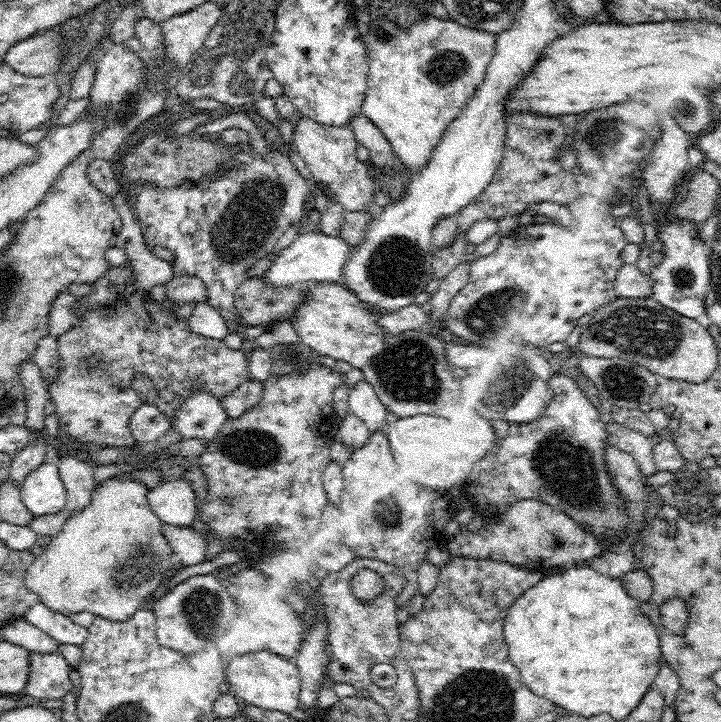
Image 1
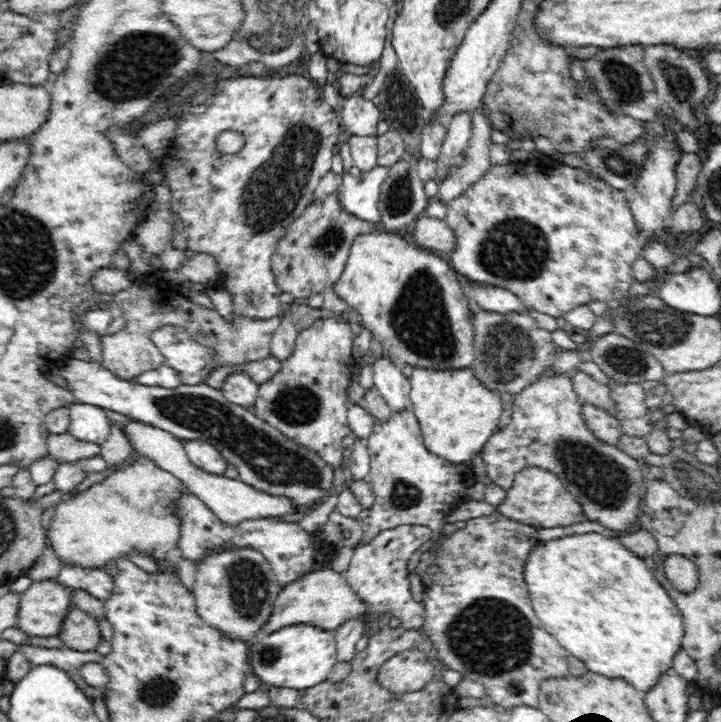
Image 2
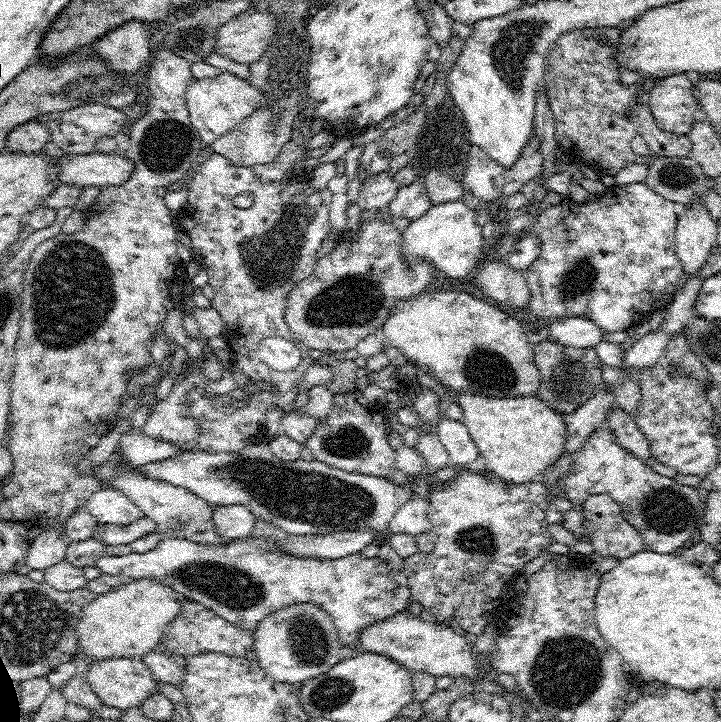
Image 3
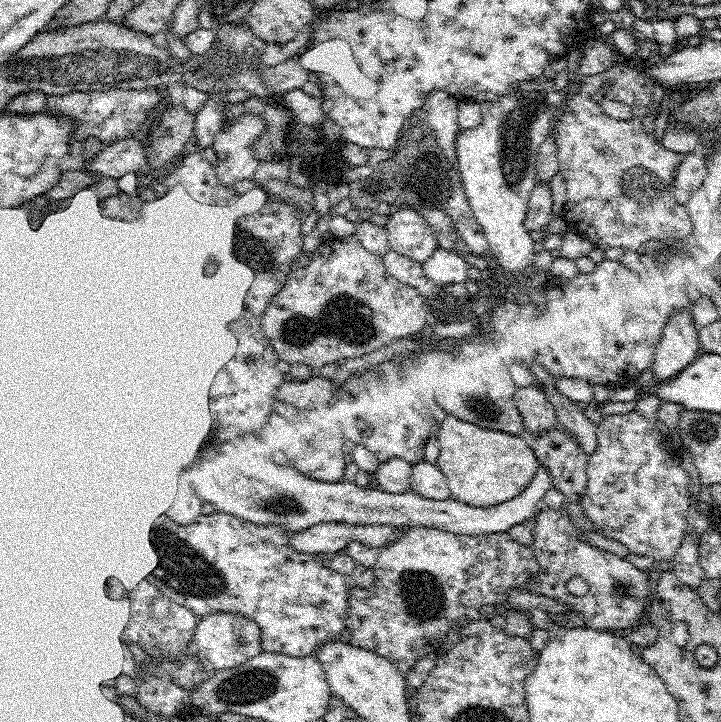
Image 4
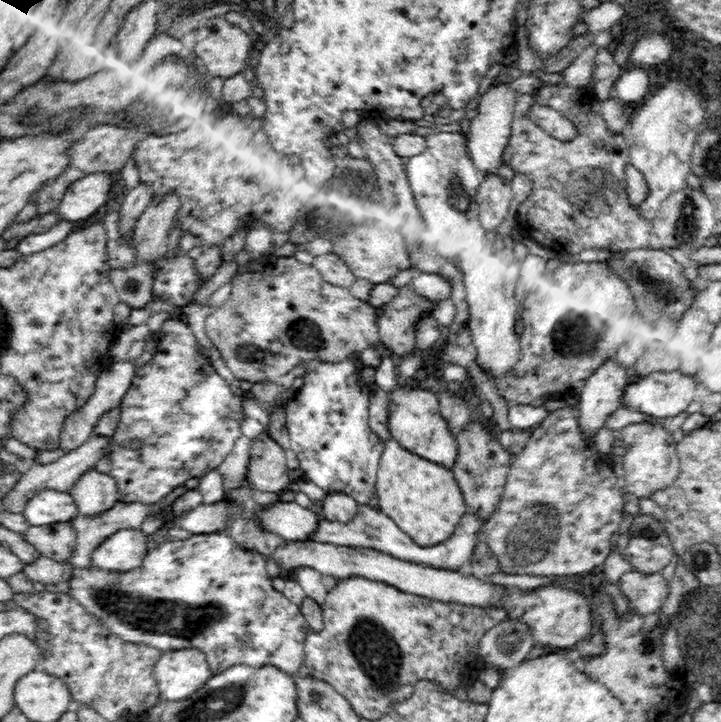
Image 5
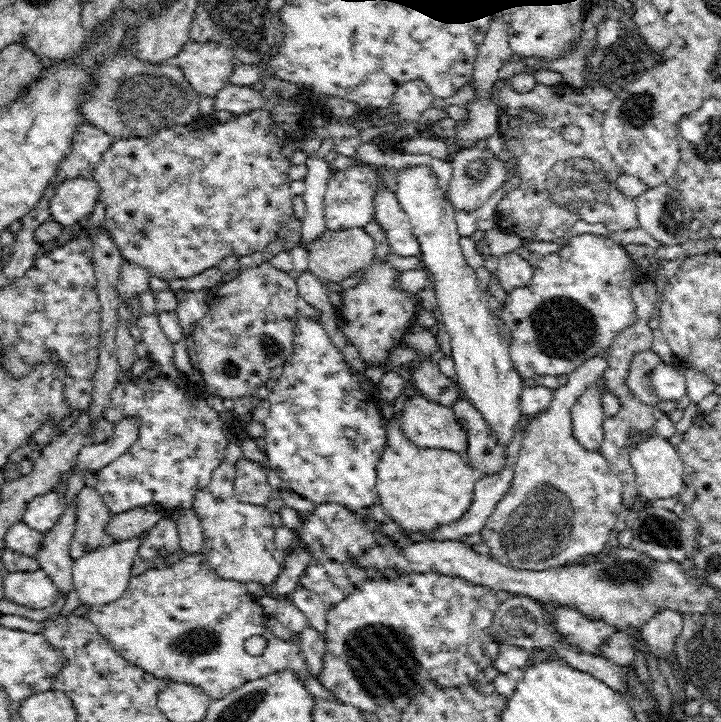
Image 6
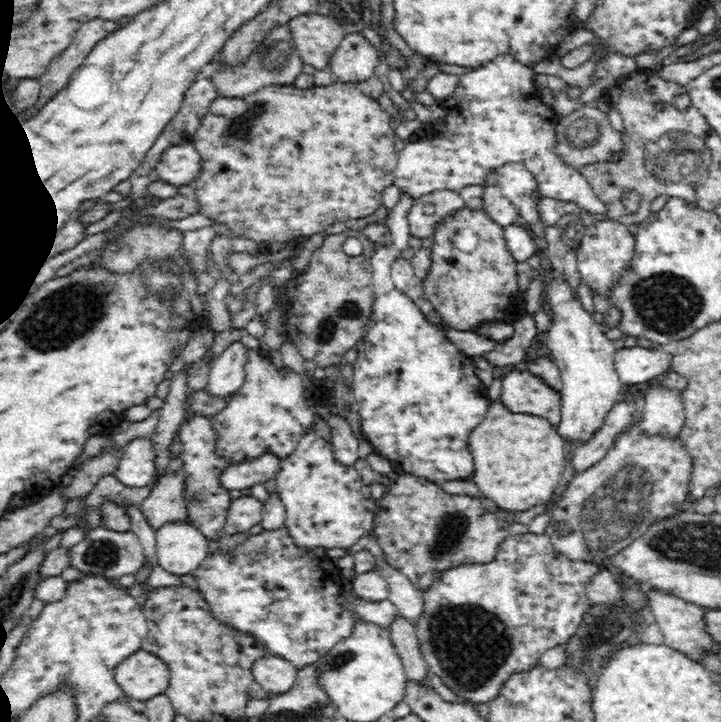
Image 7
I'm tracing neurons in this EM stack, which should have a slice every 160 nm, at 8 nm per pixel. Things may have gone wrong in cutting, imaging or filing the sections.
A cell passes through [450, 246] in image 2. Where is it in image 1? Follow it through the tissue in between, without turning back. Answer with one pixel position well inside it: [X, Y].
[416, 317]

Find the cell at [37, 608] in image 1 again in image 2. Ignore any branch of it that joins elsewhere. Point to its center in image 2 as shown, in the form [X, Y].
[98, 582]

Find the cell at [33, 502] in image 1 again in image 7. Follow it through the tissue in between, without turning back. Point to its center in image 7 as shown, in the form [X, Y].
[137, 468]

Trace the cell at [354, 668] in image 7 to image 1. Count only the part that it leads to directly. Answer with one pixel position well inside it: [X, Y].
[267, 680]

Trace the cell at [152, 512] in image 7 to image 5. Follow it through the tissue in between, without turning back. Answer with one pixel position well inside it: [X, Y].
[96, 493]

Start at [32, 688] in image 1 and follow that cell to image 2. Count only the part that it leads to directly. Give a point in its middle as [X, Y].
[81, 633]

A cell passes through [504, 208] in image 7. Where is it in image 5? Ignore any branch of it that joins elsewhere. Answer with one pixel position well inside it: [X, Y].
[396, 192]

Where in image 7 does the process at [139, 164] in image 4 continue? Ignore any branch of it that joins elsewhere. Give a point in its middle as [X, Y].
[181, 164]

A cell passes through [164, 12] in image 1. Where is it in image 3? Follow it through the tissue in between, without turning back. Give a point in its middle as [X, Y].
[244, 41]

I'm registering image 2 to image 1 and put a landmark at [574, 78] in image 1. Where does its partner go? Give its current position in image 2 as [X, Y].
[568, 13]

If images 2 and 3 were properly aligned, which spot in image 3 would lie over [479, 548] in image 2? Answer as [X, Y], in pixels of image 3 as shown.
[549, 580]

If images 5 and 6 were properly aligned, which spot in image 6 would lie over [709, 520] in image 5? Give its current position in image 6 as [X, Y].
[717, 516]

